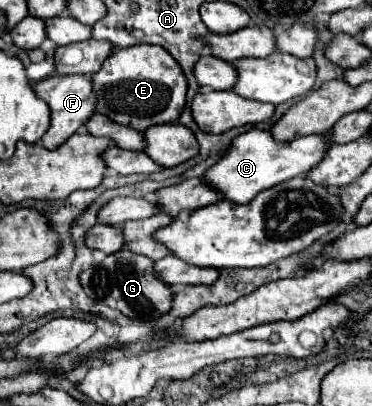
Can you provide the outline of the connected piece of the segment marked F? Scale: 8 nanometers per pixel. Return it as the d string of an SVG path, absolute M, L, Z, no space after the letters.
M52 74L52 76L36 82L34 90L42 100L48 102L48 106L52 110L50 130L42 138L42 146L48 150L56 150L60 144L64 144L96 112L96 92L92 92L92 78L90 76L84 76L84 74L72 74L72 76Z

